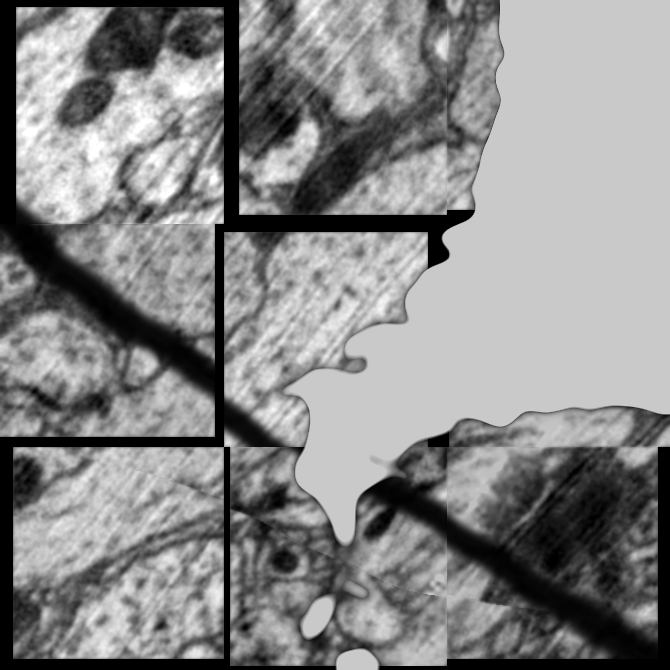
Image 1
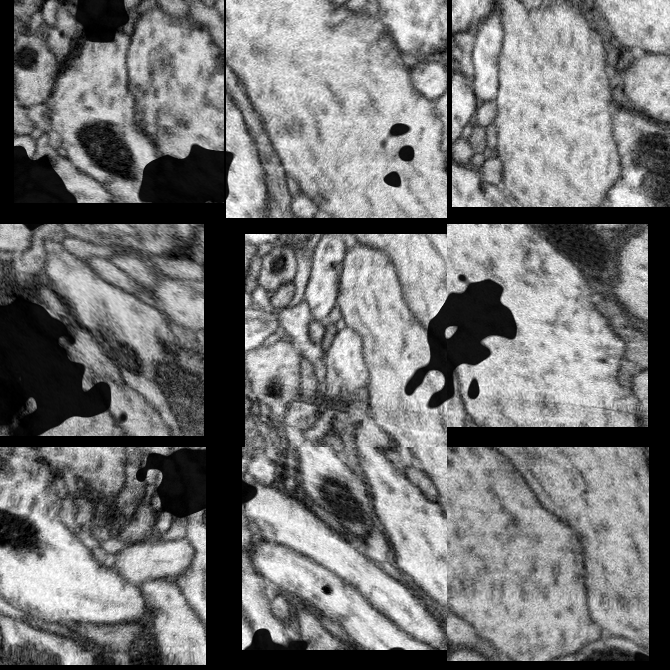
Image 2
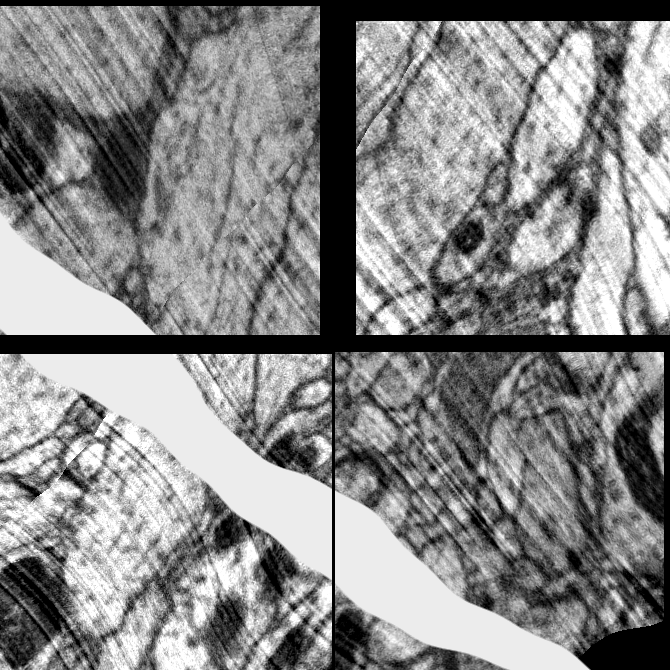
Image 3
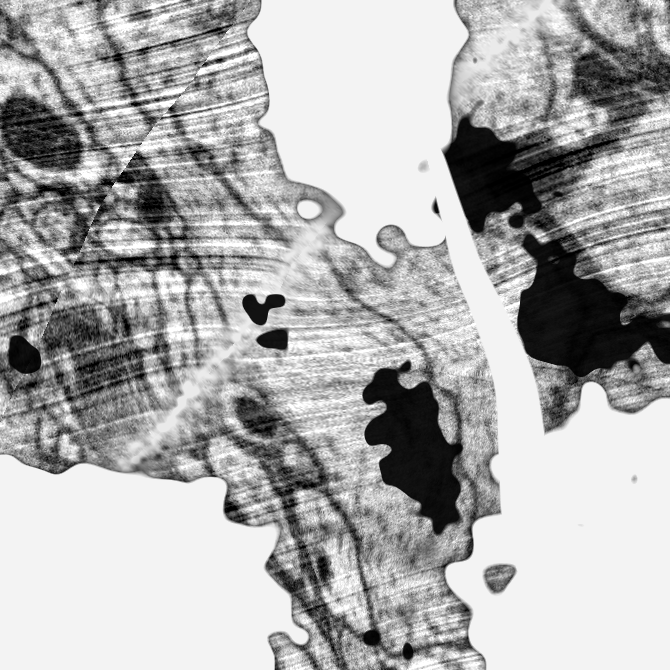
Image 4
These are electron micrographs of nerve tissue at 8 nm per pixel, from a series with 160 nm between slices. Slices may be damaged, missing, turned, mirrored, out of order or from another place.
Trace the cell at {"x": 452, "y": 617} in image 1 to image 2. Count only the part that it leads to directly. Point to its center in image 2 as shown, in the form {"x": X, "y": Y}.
{"x": 89, "y": 352}

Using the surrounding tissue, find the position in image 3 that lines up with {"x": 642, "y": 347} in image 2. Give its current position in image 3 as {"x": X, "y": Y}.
{"x": 181, "y": 12}

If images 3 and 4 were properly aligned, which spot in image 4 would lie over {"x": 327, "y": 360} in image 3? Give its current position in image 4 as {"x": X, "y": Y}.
{"x": 197, "y": 260}

